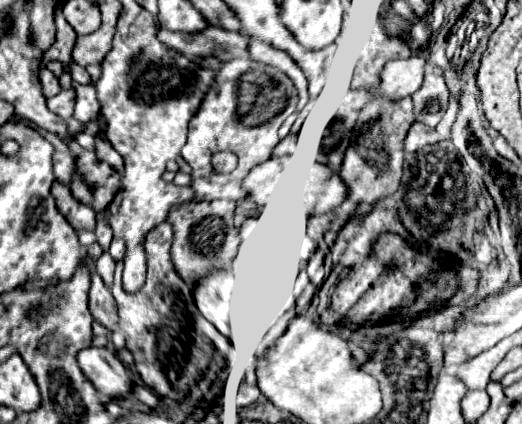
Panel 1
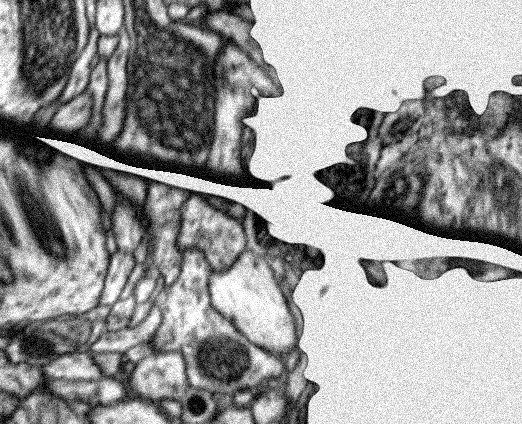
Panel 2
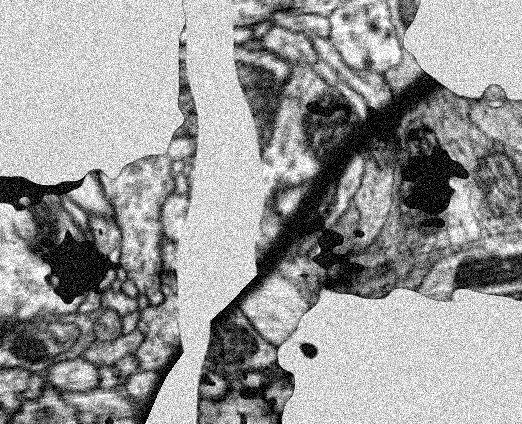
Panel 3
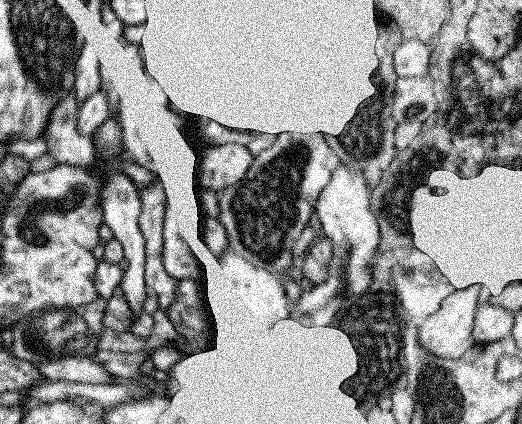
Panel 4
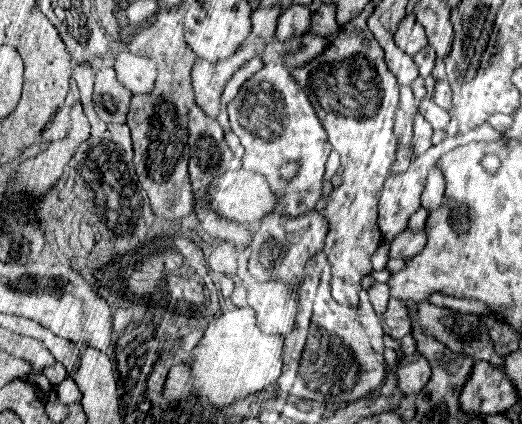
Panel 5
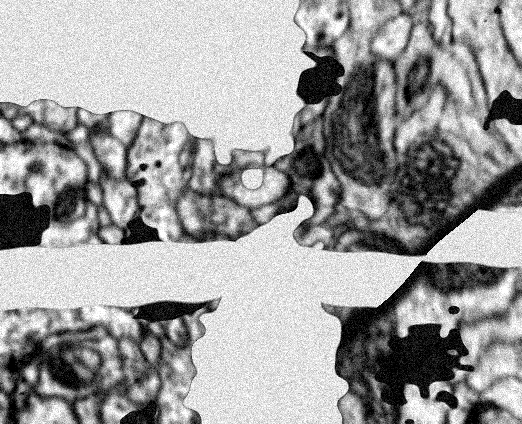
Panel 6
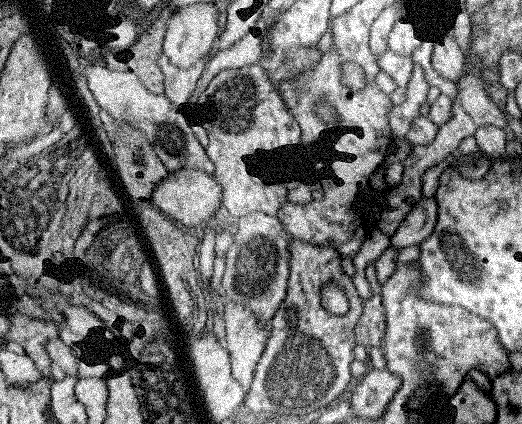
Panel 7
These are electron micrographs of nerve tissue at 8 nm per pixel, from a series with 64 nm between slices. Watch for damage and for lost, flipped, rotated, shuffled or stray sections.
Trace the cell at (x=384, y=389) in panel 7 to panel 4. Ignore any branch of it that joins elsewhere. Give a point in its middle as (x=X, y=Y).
(x=72, y=368)

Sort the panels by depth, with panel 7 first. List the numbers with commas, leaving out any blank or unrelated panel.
7, 1, 5, 6, 3, 2, 4

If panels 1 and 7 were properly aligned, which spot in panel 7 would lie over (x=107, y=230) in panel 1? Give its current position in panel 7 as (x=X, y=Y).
(x=368, y=254)

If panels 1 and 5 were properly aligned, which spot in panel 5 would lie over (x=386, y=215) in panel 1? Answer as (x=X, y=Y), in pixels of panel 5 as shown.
(x=156, y=217)

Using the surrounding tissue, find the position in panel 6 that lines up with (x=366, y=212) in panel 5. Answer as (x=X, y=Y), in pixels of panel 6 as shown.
(x=148, y=200)

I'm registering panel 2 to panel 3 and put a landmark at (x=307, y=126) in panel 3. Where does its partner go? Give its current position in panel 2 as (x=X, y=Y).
(x=243, y=134)

